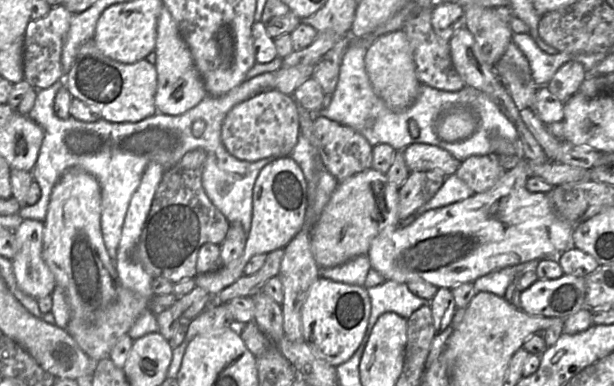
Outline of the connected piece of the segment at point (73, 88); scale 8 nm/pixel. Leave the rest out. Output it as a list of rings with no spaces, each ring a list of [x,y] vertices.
[[[93,39],[86,41],[78,50],[75,60],[64,78],[64,86],[73,98],[95,108],[101,118],[109,122],[138,122],[157,112],[155,94],[157,70],[145,58],[124,64],[105,56]]]

